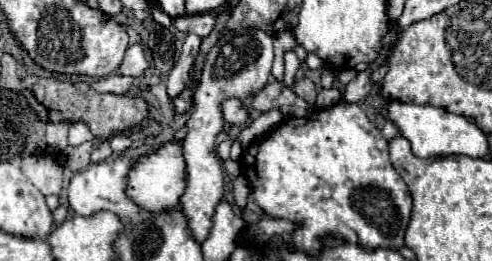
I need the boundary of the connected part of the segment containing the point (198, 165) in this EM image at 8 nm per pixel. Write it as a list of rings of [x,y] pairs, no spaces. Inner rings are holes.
[[[243,28],[233,32],[223,32],[219,42],[207,54],[201,82],[195,92],[195,106],[187,120],[187,136],[183,140],[183,158],[187,166],[185,194],[181,196],[183,212],[189,218],[189,230],[195,240],[203,242],[211,230],[211,216],[215,206],[223,198],[223,170],[215,154],[215,138],[221,132],[225,120],[221,112],[221,102],[225,98],[251,98],[269,80],[273,64],[273,38],[263,30]]]

